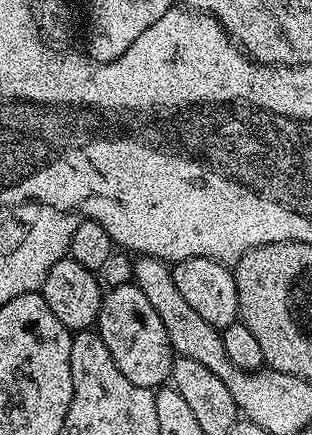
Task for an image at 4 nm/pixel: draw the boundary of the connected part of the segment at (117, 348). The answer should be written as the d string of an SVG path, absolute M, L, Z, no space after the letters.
M134 282L119 284L111 293L108 291L104 295L99 307L97 331L101 342L109 346L109 354L113 354L117 370L121 370L133 386L155 390L168 383L173 363L169 334L165 334L165 326L149 298L141 294Z

